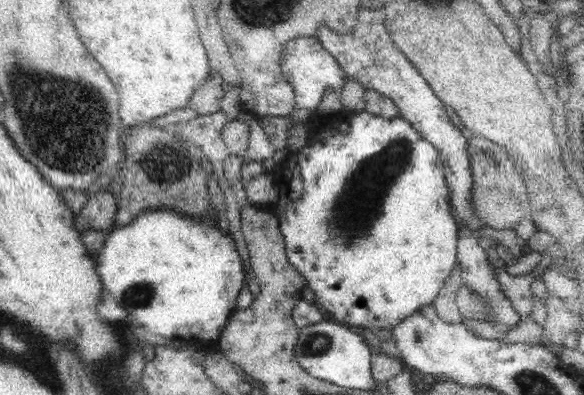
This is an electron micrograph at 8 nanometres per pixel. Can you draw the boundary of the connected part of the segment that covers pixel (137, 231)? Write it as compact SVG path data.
M148 210L147 212L142 212L138 218L127 227L113 228L105 236L102 251L93 259L95 262L95 272L97 276L99 276L103 288L111 292L117 304L119 304L127 314L131 314L129 317L133 322L144 326L148 332L165 338L184 339L187 342L195 341L197 343L207 340L217 342L220 338L221 331L225 328L229 315L234 310L237 293L241 288L243 271L240 258L238 257L236 248L233 246L230 235L227 231L220 230L220 224L217 224L211 215L210 217L211 218L201 221L195 221L173 212L149 212Z

